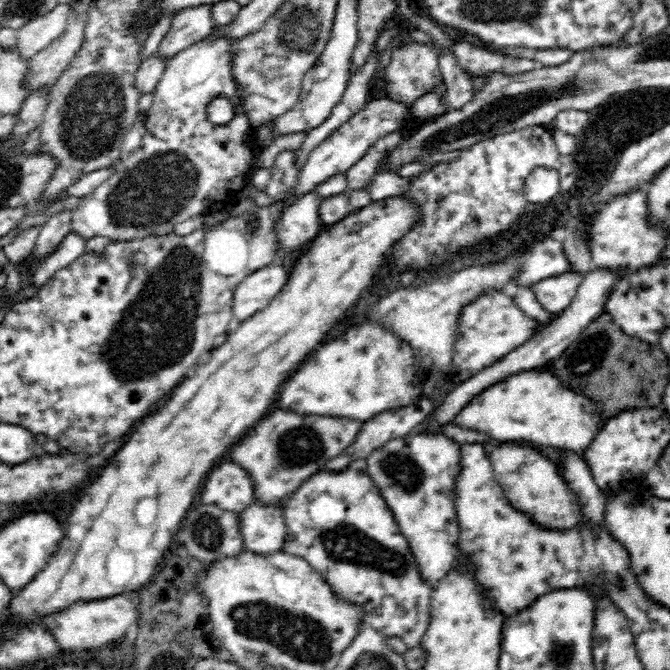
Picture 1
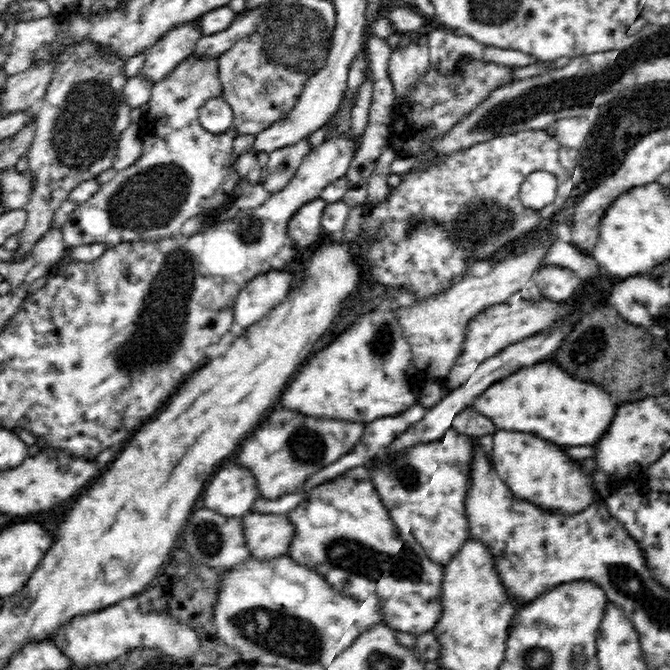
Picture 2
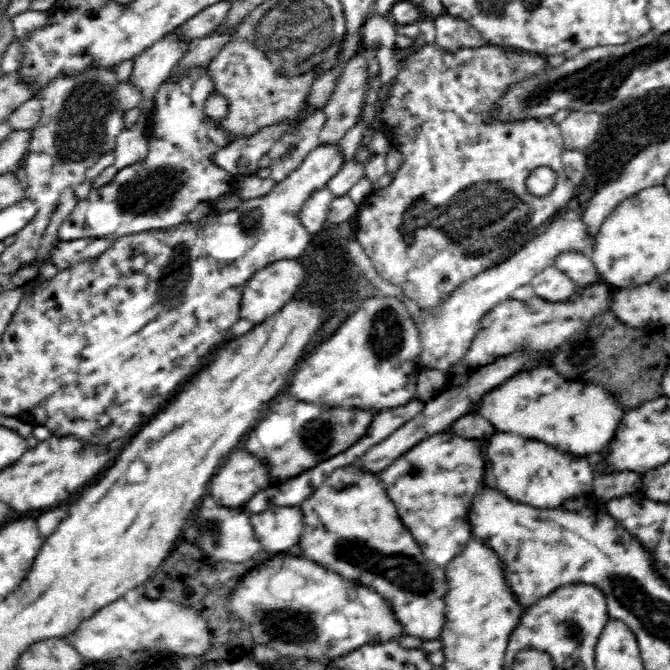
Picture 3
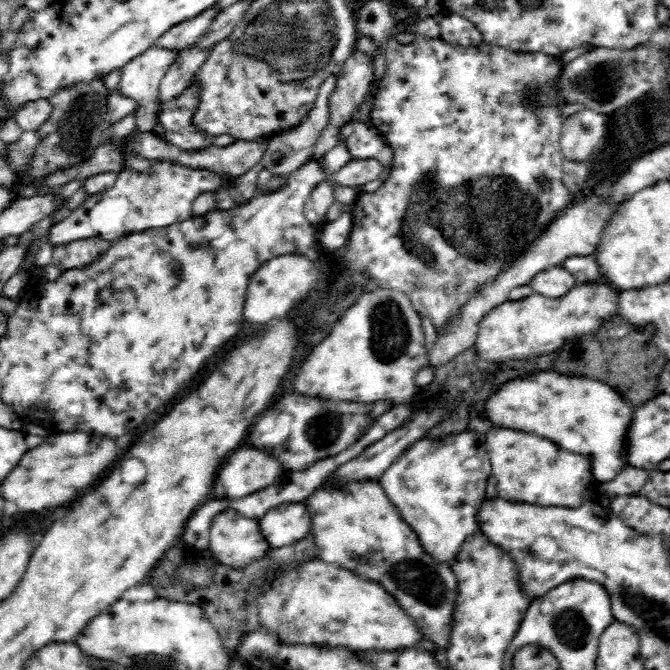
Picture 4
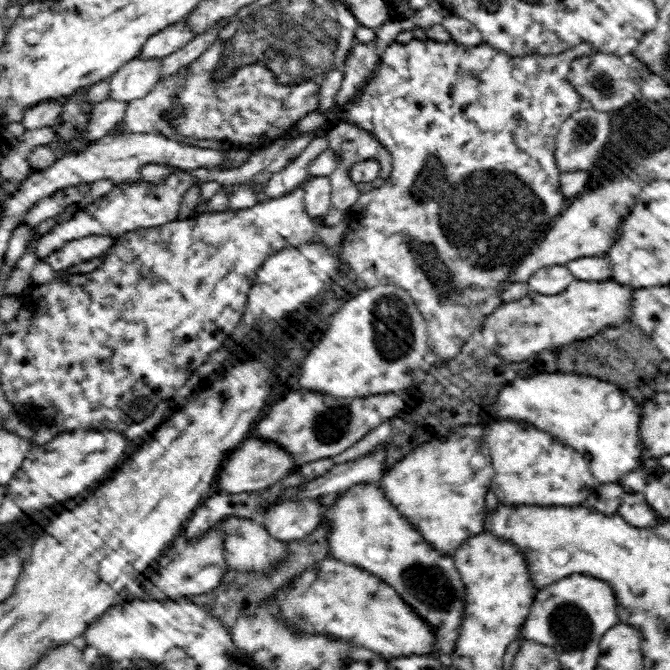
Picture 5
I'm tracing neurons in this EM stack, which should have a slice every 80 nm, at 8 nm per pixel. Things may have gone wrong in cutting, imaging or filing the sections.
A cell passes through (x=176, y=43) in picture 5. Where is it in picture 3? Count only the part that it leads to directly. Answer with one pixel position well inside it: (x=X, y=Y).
(x=210, y=19)

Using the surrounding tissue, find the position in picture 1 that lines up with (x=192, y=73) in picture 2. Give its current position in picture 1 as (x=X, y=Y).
(x=195, y=67)

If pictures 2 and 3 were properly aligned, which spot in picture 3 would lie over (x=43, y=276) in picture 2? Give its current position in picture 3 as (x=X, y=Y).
(x=46, y=270)

